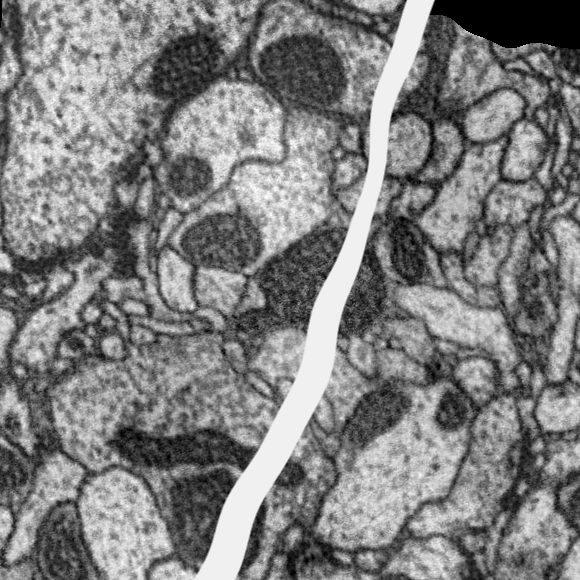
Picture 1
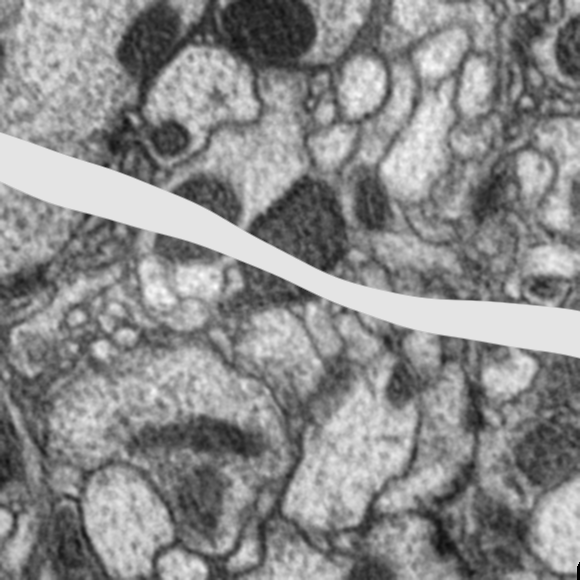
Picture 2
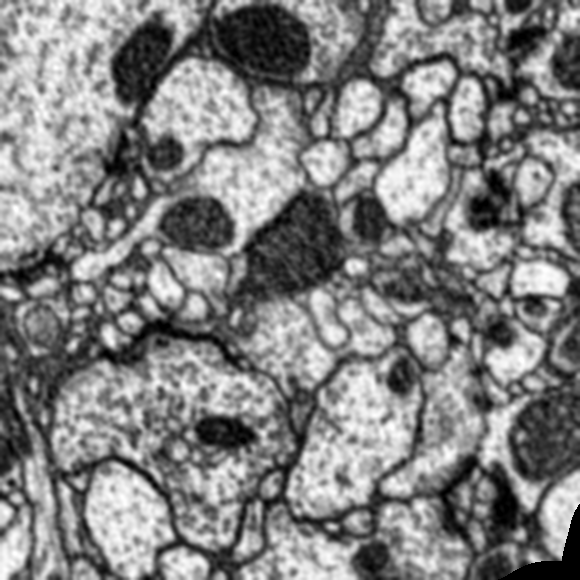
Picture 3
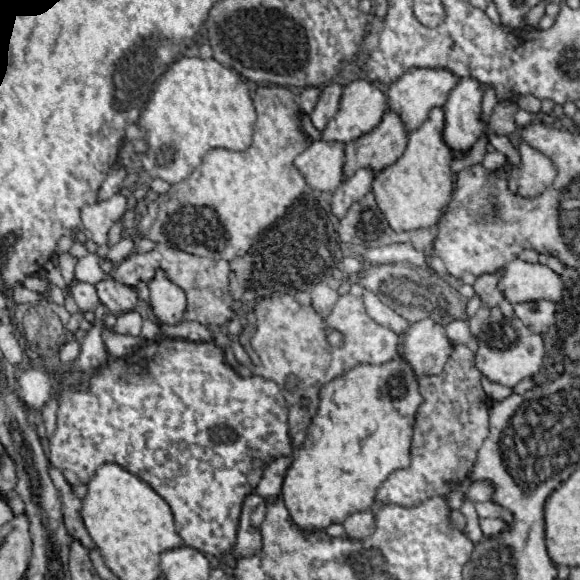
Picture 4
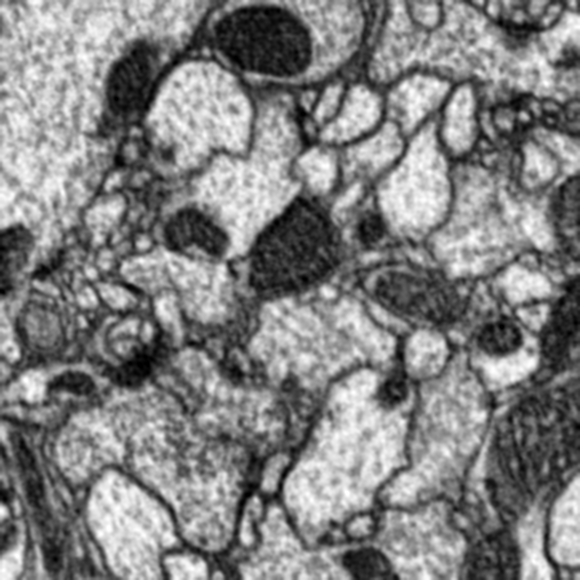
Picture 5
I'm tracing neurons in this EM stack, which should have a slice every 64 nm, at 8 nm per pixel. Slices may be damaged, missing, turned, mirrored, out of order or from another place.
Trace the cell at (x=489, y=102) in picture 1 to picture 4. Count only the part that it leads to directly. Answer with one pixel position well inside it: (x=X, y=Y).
(x=412, y=97)

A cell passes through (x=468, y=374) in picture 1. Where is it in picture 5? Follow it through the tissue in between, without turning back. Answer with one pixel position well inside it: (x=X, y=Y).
(x=425, y=355)

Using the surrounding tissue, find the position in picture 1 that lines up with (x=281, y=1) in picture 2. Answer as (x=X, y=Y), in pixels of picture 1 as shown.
(x=315, y=49)

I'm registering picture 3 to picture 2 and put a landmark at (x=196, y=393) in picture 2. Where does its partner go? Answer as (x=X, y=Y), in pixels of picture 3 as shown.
(x=199, y=385)

